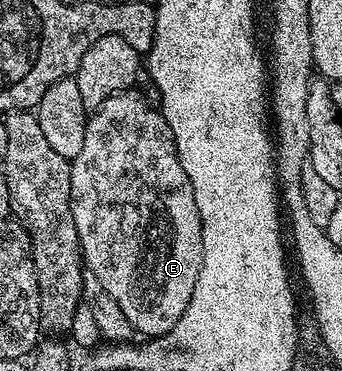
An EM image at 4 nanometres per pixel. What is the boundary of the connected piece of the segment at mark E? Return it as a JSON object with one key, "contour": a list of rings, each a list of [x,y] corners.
{"contour":[[[137,90],[120,92],[107,102],[100,104],[88,117],[83,138],[83,150],[69,165],[71,170],[71,214],[75,218],[75,230],[81,243],[81,259],[84,267],[103,282],[103,290],[119,302],[119,310],[127,314],[127,322],[131,322],[134,333],[145,338],[162,336],[171,331],[175,322],[183,318],[183,310],[191,302],[191,294],[195,294],[195,282],[199,282],[199,270],[203,266],[203,226],[199,218],[199,206],[195,204],[195,190],[191,186],[191,178],[187,178],[183,170],[183,162],[179,162],[179,154],[175,146],[175,138],[171,134],[171,126],[167,126],[165,117],[156,107],[153,108],[137,93]]]}

